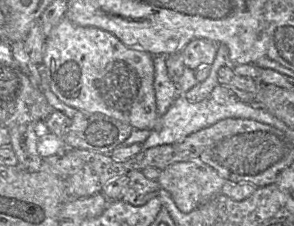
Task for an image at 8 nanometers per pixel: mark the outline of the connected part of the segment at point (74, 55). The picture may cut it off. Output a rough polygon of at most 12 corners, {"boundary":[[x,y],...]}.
{"boundary":[[63,17],[42,70],[66,105],[152,131],[153,58]]}

